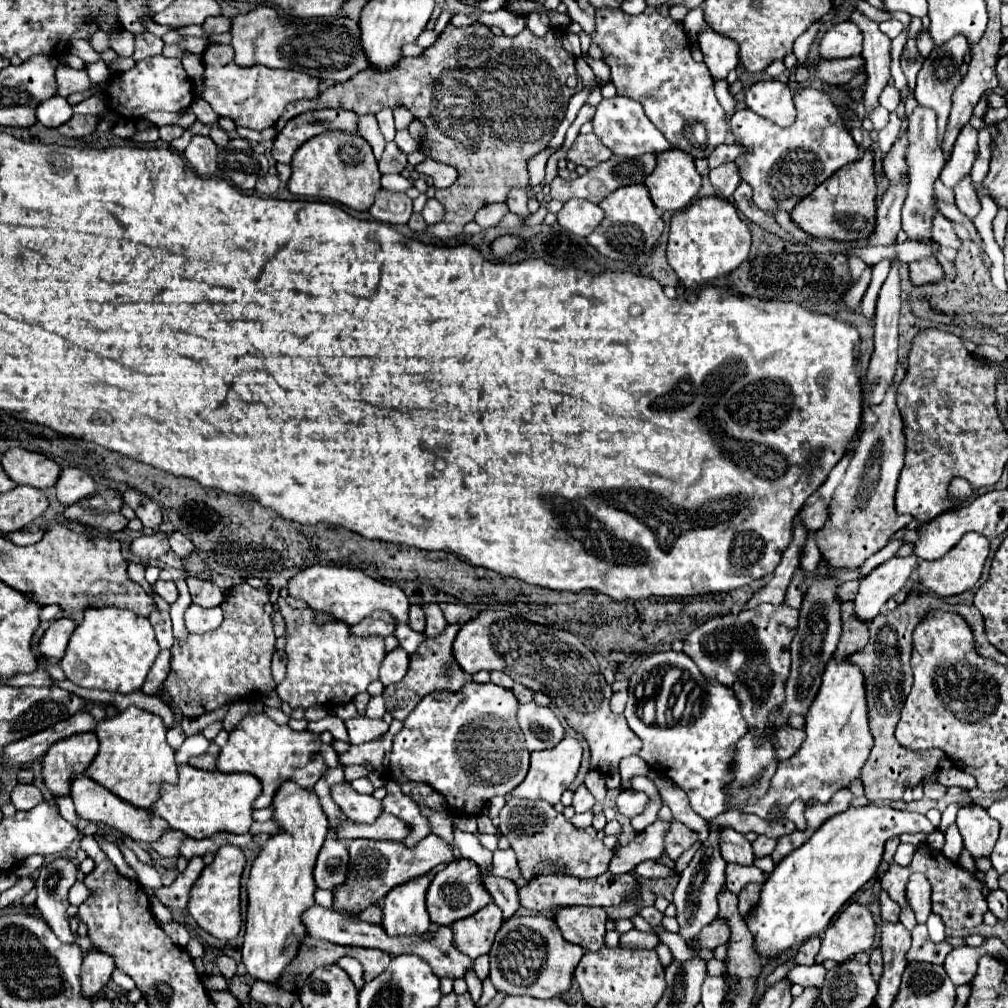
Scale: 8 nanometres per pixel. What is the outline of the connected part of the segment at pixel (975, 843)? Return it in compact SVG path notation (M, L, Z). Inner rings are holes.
M964 806L958 812L956 824L964 838L964 846L972 854L972 858L988 858L998 840L998 822L990 818L988 812L980 806Z

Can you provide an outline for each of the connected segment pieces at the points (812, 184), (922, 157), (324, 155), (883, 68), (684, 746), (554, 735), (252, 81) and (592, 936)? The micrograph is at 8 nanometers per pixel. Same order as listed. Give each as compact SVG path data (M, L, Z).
M798 86L794 90L794 104L798 116L796 122L786 128L780 128L752 110L736 110L730 118L734 142L746 150L742 158L736 158L740 178L752 186L756 206L768 214L776 214L778 210L792 212L816 186L860 156L858 144L846 130L836 104L824 90Z
M916 106L912 116L908 118L910 122L910 146L908 146L908 166L910 166L910 188L908 196L902 208L902 230L908 234L908 240L922 242L930 240L930 226L932 218L938 212L936 196L934 196L934 182L940 178L940 172L946 164L944 152L940 150L936 142L936 114L924 106Z
M326 132L298 148L292 158L288 190L296 196L312 196L344 204L352 210L368 210L380 190L380 170L370 144L360 134Z
M858 10L852 12L850 16L852 22L858 24L858 28L864 32L864 48L862 48L862 58L866 60L866 92L864 92L864 106L866 112L870 112L878 104L878 96L882 88L890 80L890 46L892 40L882 36L876 22L864 18Z
M668 650L646 658L638 666L638 670L630 678L628 694L630 698L626 702L624 716L632 732L642 740L640 758L652 770L676 782L688 794L694 812L700 814L702 818L710 820L724 812L722 786L730 782L728 768L734 756L736 742L748 730L746 720L742 718L742 708L738 706L738 698L734 698L734 692L728 690L728 686L716 682L714 678L706 678L684 652Z
M528 702L518 708L518 722L530 752L552 748L564 738L564 726L558 716L536 702Z
M210 44L202 54L204 62L204 82L206 90L202 98L212 106L218 116L232 118L238 126L252 130L266 130L276 124L282 116L286 104L304 98L316 98L318 78L312 78L294 70L274 70L268 66L250 66L242 68L234 62L234 50L222 44Z
M570 906L562 908L556 914L556 924L562 936L568 942L580 944L590 952L598 952L604 946L606 920L608 916L604 908L594 906Z

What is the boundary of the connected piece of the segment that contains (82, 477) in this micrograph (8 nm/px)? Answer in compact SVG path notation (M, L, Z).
M66 466L56 482L56 496L62 504L70 506L82 498L96 494L96 482L92 476L76 466Z

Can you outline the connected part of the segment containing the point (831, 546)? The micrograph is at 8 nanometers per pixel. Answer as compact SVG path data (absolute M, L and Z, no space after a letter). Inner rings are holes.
M904 364L898 366L894 382L886 390L886 396L880 404L872 406L872 412L878 416L878 422L862 432L860 446L846 470L842 484L836 488L830 500L830 526L824 526L818 532L818 548L822 556L830 562L832 568L856 568L874 552L884 548L894 532L908 526L912 520L910 514L898 514L894 497L898 478L904 466L904 418L900 416L896 396L898 386L902 384L906 370Z

